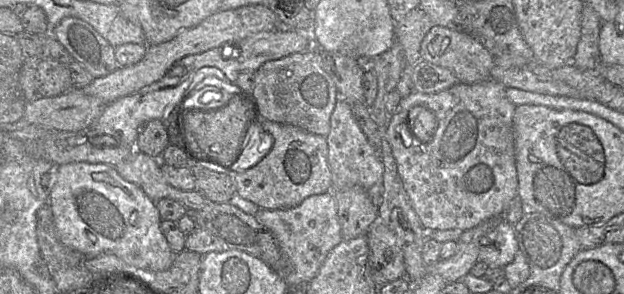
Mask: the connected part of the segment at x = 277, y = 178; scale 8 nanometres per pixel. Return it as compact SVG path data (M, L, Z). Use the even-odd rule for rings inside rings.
M258 117L262 129L272 137L269 152L253 167L233 173L236 193L245 200L254 203L259 209L287 209L299 205L312 195L332 191L331 172L328 166L328 147L326 137L306 132L297 127L272 122Z

